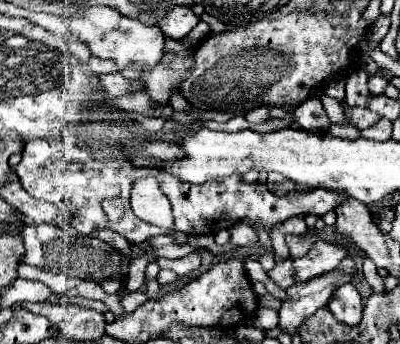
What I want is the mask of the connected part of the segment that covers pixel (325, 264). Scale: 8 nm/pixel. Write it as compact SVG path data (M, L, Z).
M315 242L313 248L301 256L293 258L293 268L295 268L295 282L307 282L319 274L331 272L333 268L339 266L339 262L347 256L347 252L335 244L329 242Z

